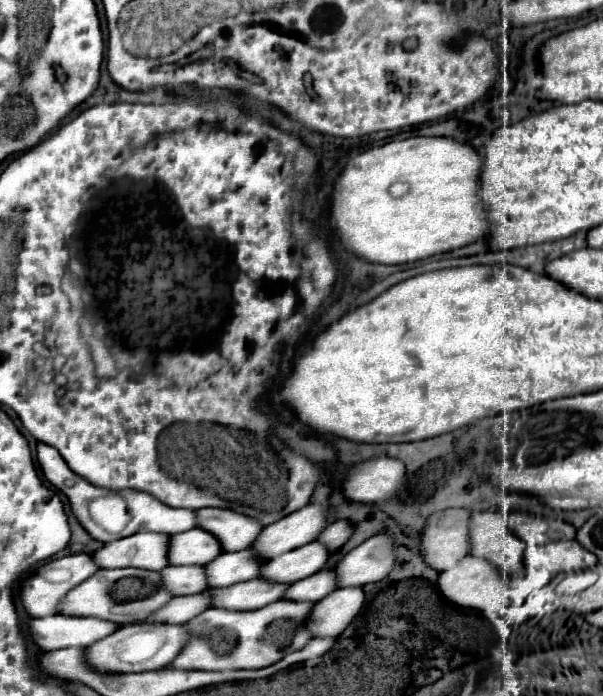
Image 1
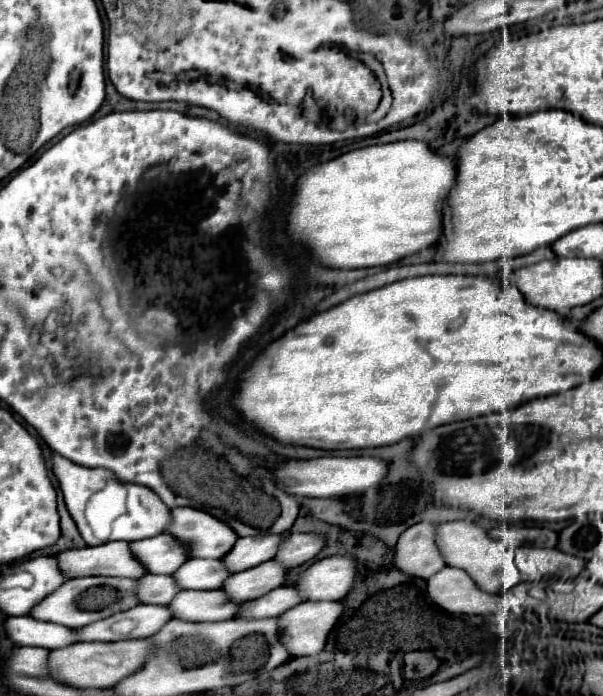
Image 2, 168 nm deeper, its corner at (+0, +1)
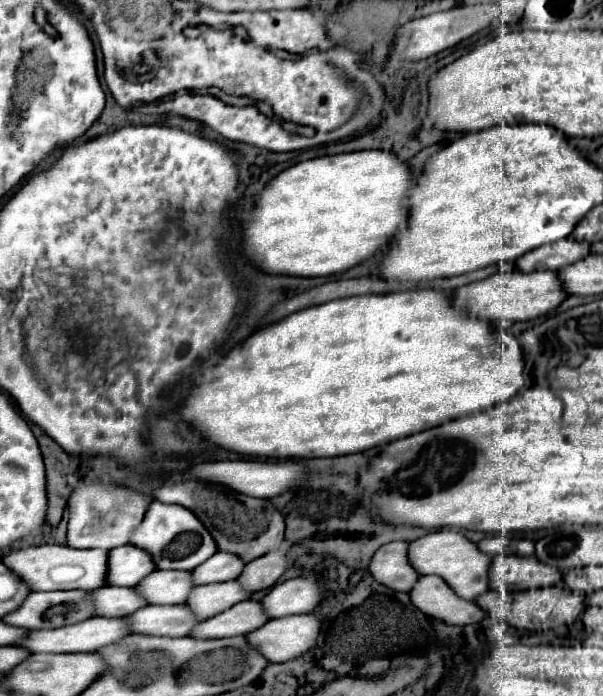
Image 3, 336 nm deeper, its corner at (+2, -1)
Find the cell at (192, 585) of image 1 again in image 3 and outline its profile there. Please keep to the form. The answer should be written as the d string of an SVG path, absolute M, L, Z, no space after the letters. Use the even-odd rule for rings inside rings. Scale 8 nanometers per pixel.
M100 587L92 591L98 617L126 617L148 605L136 587Z

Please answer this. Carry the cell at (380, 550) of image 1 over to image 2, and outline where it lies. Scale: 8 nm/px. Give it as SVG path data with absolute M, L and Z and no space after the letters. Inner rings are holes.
M350 555L326 557L310 565L306 571L302 571L292 585L300 591L302 601L340 601L352 589L354 577L356 577L356 559L352 559Z

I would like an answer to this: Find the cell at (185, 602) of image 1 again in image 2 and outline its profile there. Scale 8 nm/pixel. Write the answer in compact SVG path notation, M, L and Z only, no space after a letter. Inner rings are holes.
M136 605L126 613L114 613L102 621L94 621L86 627L74 629L78 641L124 641L124 639L144 639L152 637L166 621L170 621L170 611L164 605Z

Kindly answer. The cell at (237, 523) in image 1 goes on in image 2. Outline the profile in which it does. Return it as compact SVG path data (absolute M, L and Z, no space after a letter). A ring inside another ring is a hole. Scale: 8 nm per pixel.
M176 507L170 517L164 533L186 545L190 559L222 559L238 539L226 523L200 509Z

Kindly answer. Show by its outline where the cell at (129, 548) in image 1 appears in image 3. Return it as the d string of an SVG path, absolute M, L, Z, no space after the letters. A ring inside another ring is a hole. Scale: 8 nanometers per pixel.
M58 545L22 547L22 549L8 551L2 561L22 581L26 581L32 591L56 591L56 589L92 591L106 585L106 575L108 575L108 551L100 551L100 549L72 549L72 547L58 547Z

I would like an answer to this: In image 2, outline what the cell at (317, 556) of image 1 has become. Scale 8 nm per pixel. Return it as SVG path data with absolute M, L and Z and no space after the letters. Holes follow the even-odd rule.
M266 561L258 567L246 569L242 573L234 573L222 583L222 591L234 603L244 603L250 599L258 599L268 591L280 587L286 579L286 569L282 569L274 561Z

